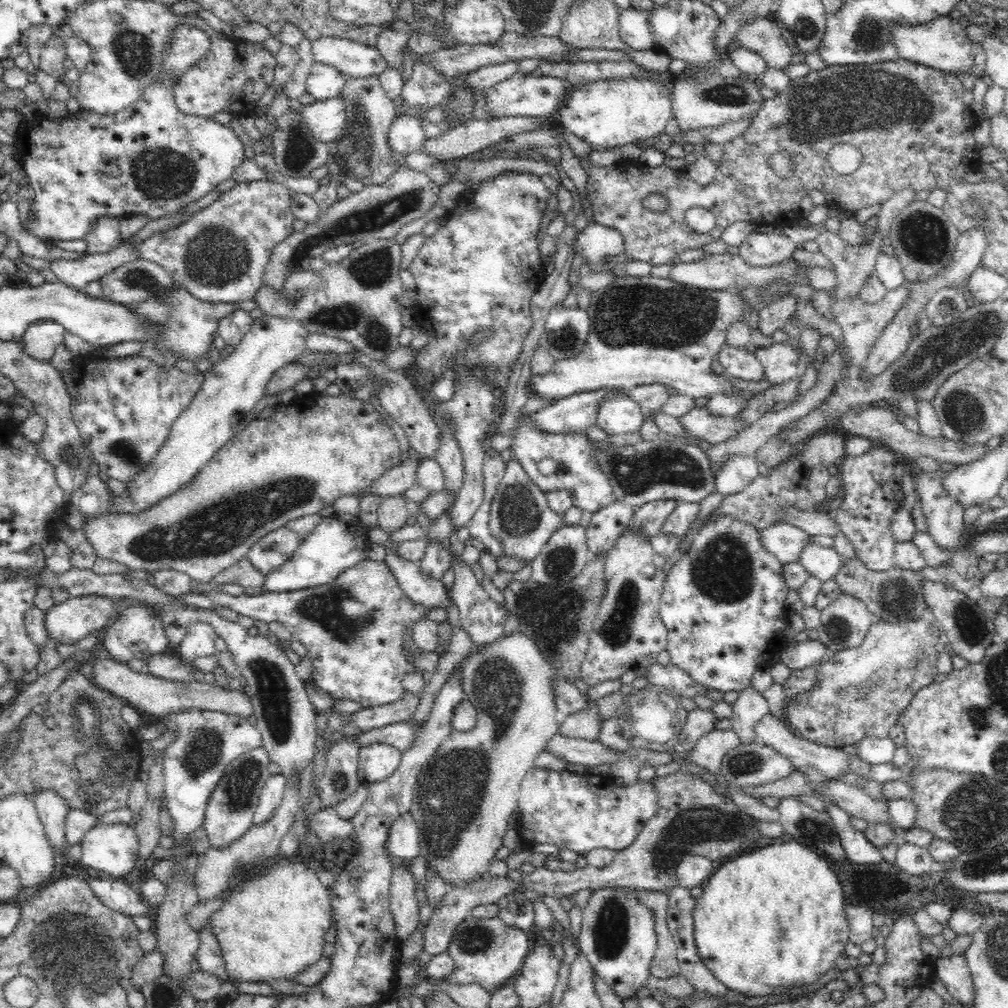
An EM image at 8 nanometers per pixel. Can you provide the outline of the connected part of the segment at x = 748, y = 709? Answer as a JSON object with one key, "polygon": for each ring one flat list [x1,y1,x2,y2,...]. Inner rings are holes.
{"polygon":[[750,686,739,692,739,697,732,704,732,732,742,744,758,741,756,724,770,713,765,696,751,689]]}

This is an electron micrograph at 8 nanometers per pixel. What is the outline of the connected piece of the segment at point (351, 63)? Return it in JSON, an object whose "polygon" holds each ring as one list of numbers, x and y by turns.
{"polygon":[[320,38,311,43,315,61,335,66,349,78,380,76,389,64,376,47,342,38]]}

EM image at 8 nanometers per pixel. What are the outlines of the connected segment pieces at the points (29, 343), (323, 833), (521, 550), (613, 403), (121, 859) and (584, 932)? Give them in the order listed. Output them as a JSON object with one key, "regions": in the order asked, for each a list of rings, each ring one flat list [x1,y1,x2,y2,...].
{"regions":[[[44,319,34,322,18,343,26,346,26,355,38,361,50,361,55,354,57,345,63,342,65,328,54,319]],[[334,807,322,808,312,818,312,830,326,842,352,839,355,836,350,819,341,818]],[[512,458,489,506,489,534,500,543,501,554,516,560,531,561,540,554,554,530,562,526,562,516,548,506,546,493,530,481,520,462]],[[622,392,603,403,598,412,596,425,609,437,639,432,643,421,644,415,638,404,630,399,627,392]],[[110,823,95,825,85,836,81,843,82,860,79,867,83,870,90,867,101,871,115,879,129,879,140,859,139,841,133,824]],[[606,886,591,892,581,910,581,928,576,938,579,953,586,956,594,972,616,991,618,997,622,1000,632,997,649,979,649,968,658,943,659,922,634,890]]]}

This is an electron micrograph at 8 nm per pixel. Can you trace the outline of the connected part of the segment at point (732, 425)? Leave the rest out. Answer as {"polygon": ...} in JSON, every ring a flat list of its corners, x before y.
{"polygon":[[703,403,698,404,688,414,680,416,678,422,682,425,687,436,691,436,695,440,703,440,710,447,746,428,736,417,710,415]]}

